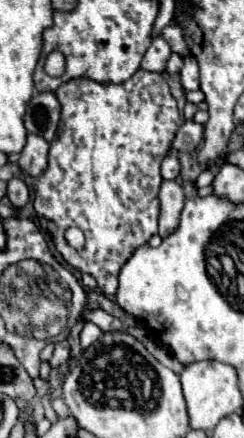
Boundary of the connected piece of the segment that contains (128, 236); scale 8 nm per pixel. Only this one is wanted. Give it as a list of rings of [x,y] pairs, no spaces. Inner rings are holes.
[[[136,71],[128,79],[128,85],[100,85],[90,79],[72,79],[56,89],[56,97],[62,105],[62,119],[58,135],[50,143],[48,167],[42,175],[28,177],[26,181],[36,195],[34,211],[40,227],[52,235],[64,261],[82,273],[90,273],[104,295],[114,295],[122,265],[140,245],[158,233],[160,163],[172,149],[172,139],[182,125],[182,117],[164,77],[148,71]],[[68,227],[78,227],[84,233],[86,245],[82,249],[74,249],[66,243],[64,233]]]

